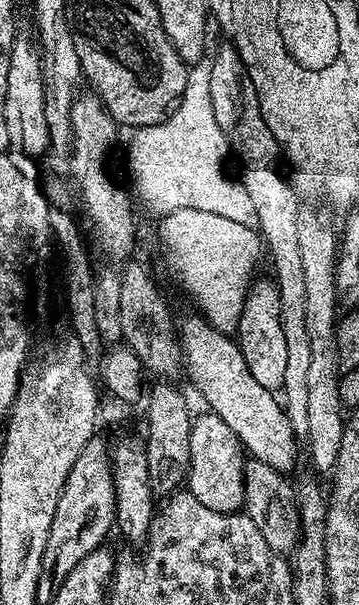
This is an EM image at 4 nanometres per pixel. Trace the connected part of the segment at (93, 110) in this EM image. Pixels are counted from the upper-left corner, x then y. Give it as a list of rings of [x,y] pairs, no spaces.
[[[92,92],[81,96],[79,95],[71,103],[68,110],[72,126],[72,148],[68,170],[73,178],[71,181],[76,187],[81,207],[83,204],[85,212],[92,217],[94,228],[98,232],[98,244],[101,250],[106,257],[120,264],[133,255],[132,250],[136,244],[136,226],[129,193],[126,194],[106,170],[108,152],[116,140],[118,126],[98,96]]]

